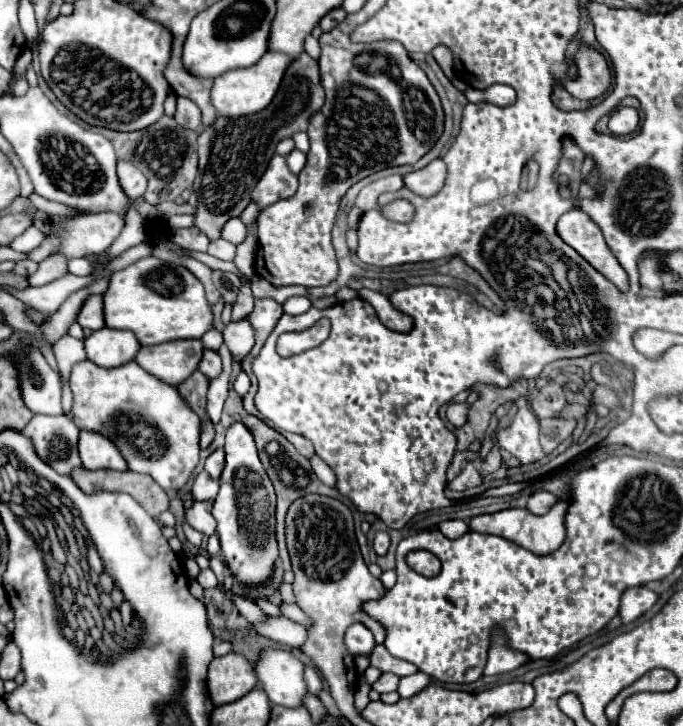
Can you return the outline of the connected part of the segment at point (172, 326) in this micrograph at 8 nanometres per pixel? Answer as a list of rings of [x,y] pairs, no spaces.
[[[142,258],[126,270],[114,272],[104,298],[104,320],[108,328],[132,330],[142,346],[170,340],[202,338],[212,328],[212,312],[204,288],[184,266],[158,258]]]

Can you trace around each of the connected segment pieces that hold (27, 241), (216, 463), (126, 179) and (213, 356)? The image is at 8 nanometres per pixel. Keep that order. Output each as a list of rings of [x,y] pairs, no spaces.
[[[32,224],[30,230],[26,230],[24,234],[20,234],[20,236],[10,244],[10,248],[16,250],[16,252],[30,252],[30,250],[34,250],[36,246],[40,246],[44,238],[46,238],[46,234]]]
[[[216,450],[208,456],[206,464],[204,464],[204,470],[214,478],[218,480],[220,474],[222,474],[222,468],[224,468],[224,450]]]
[[[118,162],[118,178],[122,182],[122,186],[126,188],[126,196],[130,200],[138,198],[144,194],[144,186],[146,186],[146,176],[132,164],[132,162]]]
[[[204,350],[204,356],[202,356],[202,360],[200,360],[198,370],[202,370],[210,380],[216,378],[216,376],[222,372],[222,362],[220,362],[218,352],[214,352],[214,350]]]

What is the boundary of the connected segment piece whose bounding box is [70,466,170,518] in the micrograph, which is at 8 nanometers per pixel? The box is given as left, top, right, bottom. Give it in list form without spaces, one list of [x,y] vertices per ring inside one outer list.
[[[80,466],[74,468],[70,476],[88,494],[98,490],[130,494],[152,518],[158,518],[170,506],[168,494],[154,482],[154,478],[146,474],[138,474],[132,470],[86,470]]]

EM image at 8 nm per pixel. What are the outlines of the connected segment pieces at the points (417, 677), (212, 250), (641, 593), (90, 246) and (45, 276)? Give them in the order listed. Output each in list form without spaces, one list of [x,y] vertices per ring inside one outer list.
[[[422,672],[406,676],[406,678],[400,680],[400,696],[402,698],[410,698],[416,692],[420,692],[422,688],[426,688],[428,684],[430,684],[430,678],[426,674],[422,674]]]
[[[218,238],[214,242],[210,242],[208,246],[208,254],[220,258],[220,260],[234,260],[234,254],[236,254],[236,246],[224,238]]]
[[[638,586],[638,588],[628,588],[622,596],[620,602],[620,616],[622,622],[628,624],[632,620],[636,620],[638,616],[642,616],[646,610],[650,610],[658,600],[658,594],[648,590],[646,586]]]
[[[114,212],[82,214],[64,222],[52,224],[52,234],[60,238],[60,246],[54,254],[66,260],[82,258],[88,254],[102,254],[120,234],[124,216]]]
[[[48,256],[44,262],[40,262],[38,270],[28,278],[28,284],[30,284],[30,286],[40,286],[40,284],[46,284],[46,282],[52,282],[52,280],[64,276],[66,272],[68,272],[68,270],[66,270],[64,258]]]

